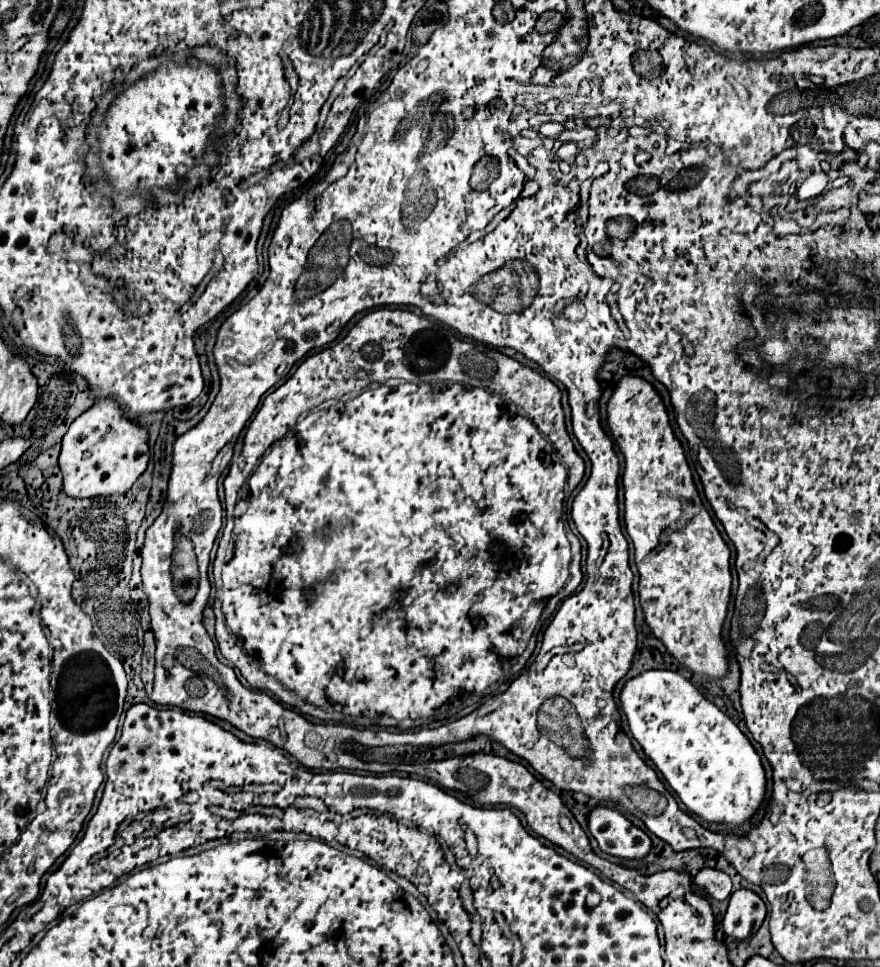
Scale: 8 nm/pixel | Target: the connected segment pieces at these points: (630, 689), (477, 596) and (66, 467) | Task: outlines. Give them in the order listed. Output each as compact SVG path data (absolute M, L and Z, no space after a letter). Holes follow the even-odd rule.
M669 669L643 671L623 685L619 699L633 737L691 813L709 823L739 827L759 811L767 793L767 779L759 753L741 729L713 703L709 703L685 677Z
M379 309L379 311L367 313L363 319L359 319L351 327L345 339L341 339L339 343L335 343L333 347L321 353L307 357L301 363L301 367L289 377L289 381L285 381L281 387L277 387L273 393L265 397L261 409L257 411L257 415L253 417L247 429L245 445L239 459L233 461L229 467L229 475L225 479L226 527L222 532L213 563L213 574L219 587L213 605L217 620L215 629L217 629L219 651L229 663L233 663L241 671L241 675L247 679L251 687L273 693L279 701L287 703L289 707L305 715L317 717L321 721L335 721L335 723L347 723L349 717L337 715L333 711L339 711L351 717L371 717L371 719L389 715L397 721L407 719L407 717L409 719L431 717L457 691L465 689L465 691L481 693L499 677L503 677L507 671L517 676L533 654L537 644L537 634L545 620L553 614L558 603L575 593L575 589L583 581L580 540L568 525L566 525L567 537L565 537L565 525L563 525L563 499L565 499L563 489L574 490L583 479L583 473L585 473L585 461L577 455L571 443L571 437L565 429L563 409L561 409L561 391L555 381L539 375L537 371L521 365L519 361L487 345L467 343L459 339L455 331L449 329L447 325L419 317L411 311ZM393 377L405 379L411 383L387 381ZM505 397L509 397L519 407L519 411L529 419L525 419L517 411L517 407L513 407L513 403L509 403L509 399ZM229 629L243 639L245 649L259 663L253 663L251 657L245 655L245 651L241 651L241 643L235 643L233 635L229 635Z
M113 399L97 401L89 411L79 415L69 431L63 437L63 447L59 455L59 467L63 473L63 489L73 499L89 499L99 495L123 495L127 493L139 475L145 471L149 463L149 445L147 445L147 431L139 425L133 425L123 411L117 407Z

